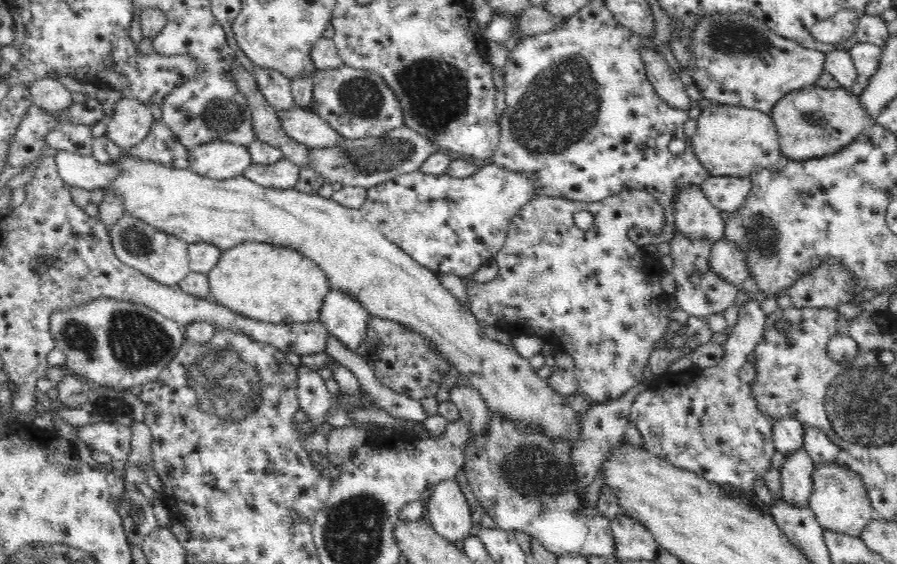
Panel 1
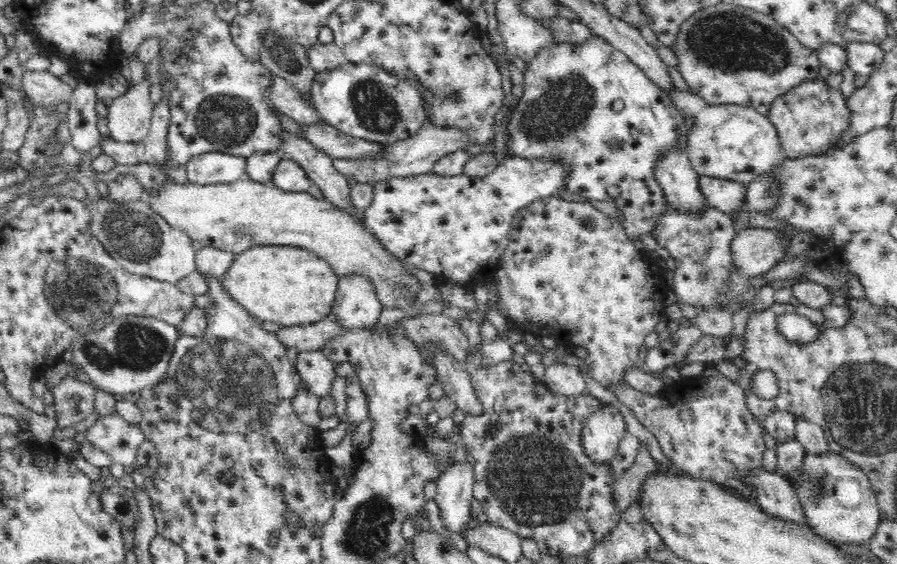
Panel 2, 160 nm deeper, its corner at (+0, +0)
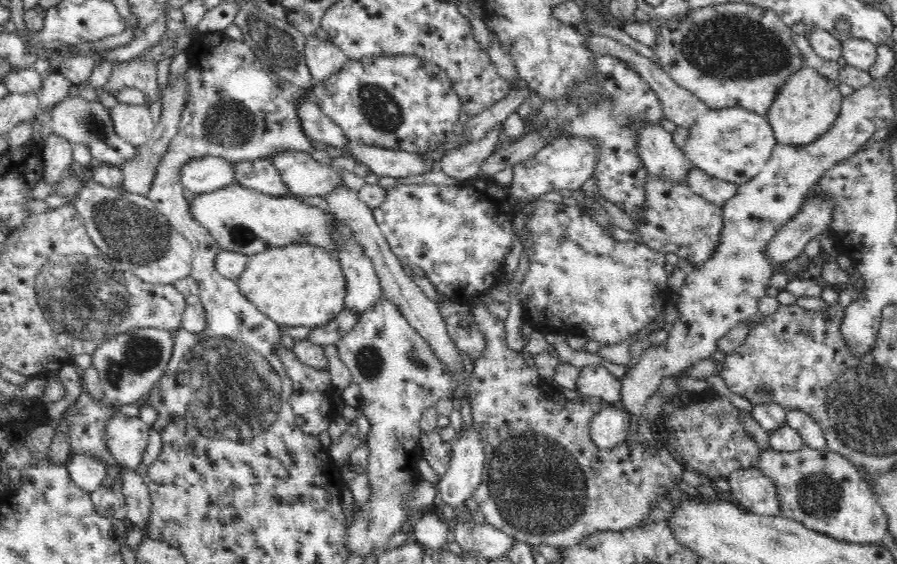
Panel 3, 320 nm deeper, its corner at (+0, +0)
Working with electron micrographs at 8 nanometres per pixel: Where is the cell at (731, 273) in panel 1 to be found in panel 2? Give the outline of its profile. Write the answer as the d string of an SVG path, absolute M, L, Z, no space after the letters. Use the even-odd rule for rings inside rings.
M748 226L736 230L729 246L733 268L740 276L747 276L747 278L754 278L768 272L782 260L783 252L785 252L785 240L779 238L776 230L762 227Z

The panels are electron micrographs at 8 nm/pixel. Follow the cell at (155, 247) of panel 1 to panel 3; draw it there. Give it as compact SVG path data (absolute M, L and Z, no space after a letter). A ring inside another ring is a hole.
M94 180L84 182L78 194L74 204L84 219L87 233L116 270L160 285L173 284L191 274L193 245L171 227L147 196L112 190Z

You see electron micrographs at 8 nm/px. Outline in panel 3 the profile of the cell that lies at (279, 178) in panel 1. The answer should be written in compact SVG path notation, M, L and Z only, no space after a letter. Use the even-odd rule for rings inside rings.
M284 152L270 158L281 174L287 190L299 197L322 196L342 183L338 171L302 152Z

